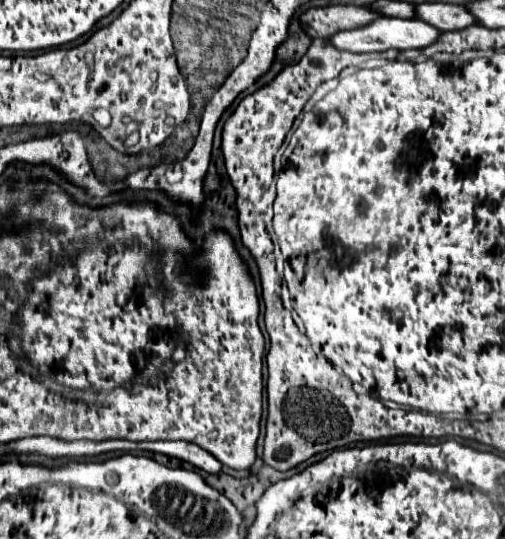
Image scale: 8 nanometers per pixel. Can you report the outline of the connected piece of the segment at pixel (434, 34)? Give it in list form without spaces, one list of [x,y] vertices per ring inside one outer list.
[[[377,18],[375,22],[371,22],[369,26],[357,28],[357,30],[345,30],[337,36],[333,36],[329,42],[333,42],[333,46],[341,48],[341,50],[349,50],[349,52],[385,52],[389,48],[395,50],[407,50],[407,48],[427,48],[431,44],[435,44],[441,36],[441,30],[435,26],[429,26],[423,20],[403,20],[403,18]]]

